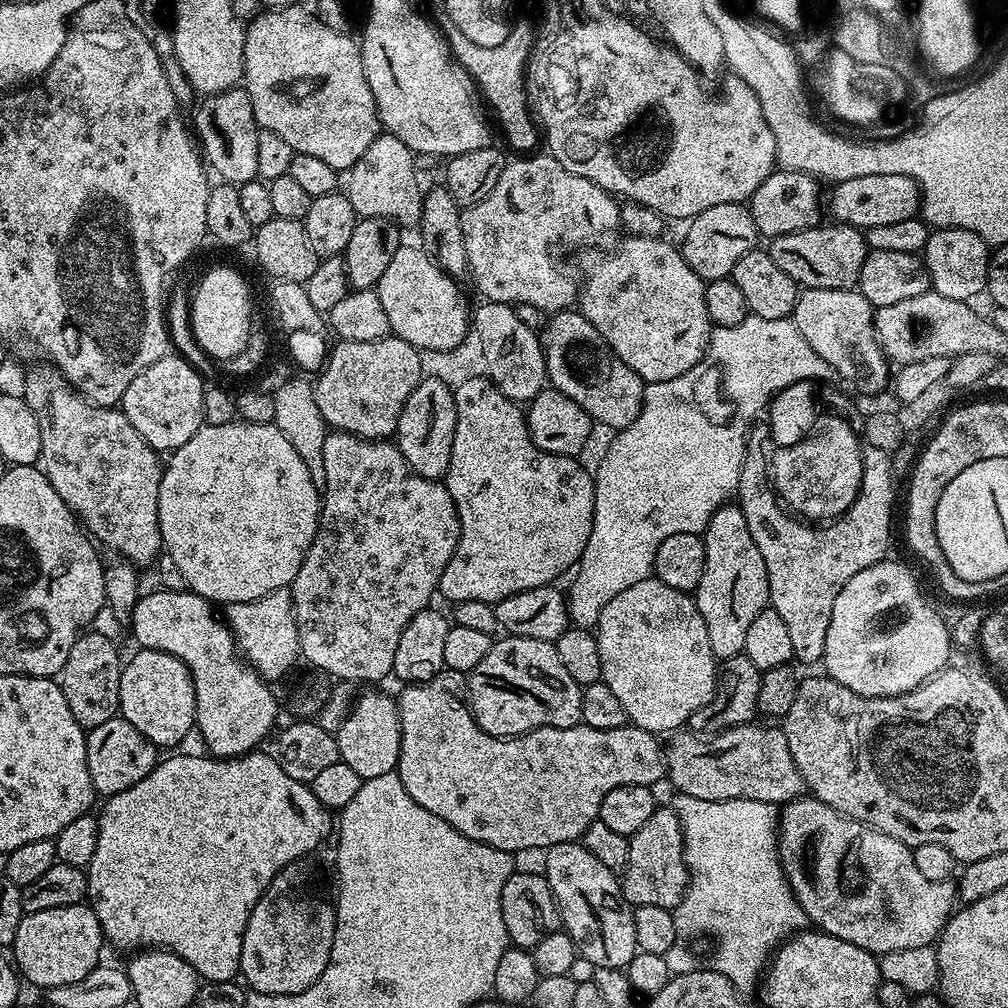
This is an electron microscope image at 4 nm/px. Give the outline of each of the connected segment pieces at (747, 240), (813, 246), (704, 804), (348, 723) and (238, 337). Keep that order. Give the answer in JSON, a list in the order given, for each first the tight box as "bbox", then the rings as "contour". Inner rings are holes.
[{"bbox":[679,204,758,281],"contour":[[[723,204],[710,206],[687,221],[688,229],[684,232],[684,245],[679,245],[679,252],[685,262],[704,281],[727,280],[731,277],[738,258],[757,247],[758,233],[754,226],[751,211],[744,204]]]},{"bbox":[766,222,870,289],"contour":[[[824,222],[814,228],[774,236],[769,244],[772,245],[767,245],[766,251],[774,266],[779,266],[785,274],[790,274],[790,278],[794,278],[801,289],[855,289],[860,283],[862,262],[866,262],[870,251],[861,229],[839,222]]]},{"bbox":[670,795,806,994],"contour":[[[677,795],[676,801],[671,801],[670,806],[678,814],[680,825],[684,831],[684,861],[688,864],[688,889],[684,892],[684,897],[680,905],[674,909],[676,917],[676,930],[681,937],[684,936],[713,936],[716,939],[716,953],[710,961],[711,967],[715,971],[721,972],[741,994],[757,991],[762,977],[776,951],[789,936],[796,935],[805,927],[806,917],[802,906],[796,900],[796,895],[792,893],[792,888],[788,884],[788,875],[784,872],[784,865],[780,863],[780,846],[778,843],[778,808],[775,804],[766,802],[754,802],[753,800],[699,800],[689,796]]]},{"bbox":[334,692,402,781],"contour":[[[384,692],[357,695],[355,704],[349,710],[349,716],[334,735],[338,742],[341,761],[350,766],[350,770],[354,770],[354,774],[358,774],[361,781],[396,772],[402,746],[402,730],[396,700],[393,697],[388,697]]]},{"bbox":[192,268,253,362],"contour":[[[232,268],[210,269],[192,296],[192,332],[201,350],[218,362],[234,359],[242,353],[253,329],[252,296],[247,282]]]}]

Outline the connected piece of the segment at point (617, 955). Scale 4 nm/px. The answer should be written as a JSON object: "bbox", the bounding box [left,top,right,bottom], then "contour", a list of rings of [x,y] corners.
{"bbox":[542,843,638,969],"contour":[[[583,843],[556,844],[543,853],[544,869],[542,875],[547,880],[552,896],[560,911],[560,922],[563,931],[576,944],[576,951],[581,957],[588,959],[593,969],[623,968],[627,969],[638,951],[634,938],[633,905],[624,896],[624,890],[617,873],[606,870],[590,850],[584,848]]]}

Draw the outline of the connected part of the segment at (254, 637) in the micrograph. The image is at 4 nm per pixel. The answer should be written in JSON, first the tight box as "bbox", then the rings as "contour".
{"bbox":[223,587,301,680],"contour":[[[291,587],[279,588],[254,602],[229,604],[223,609],[223,619],[236,638],[241,656],[252,665],[265,680],[280,680],[301,659],[298,626],[294,618]]]}

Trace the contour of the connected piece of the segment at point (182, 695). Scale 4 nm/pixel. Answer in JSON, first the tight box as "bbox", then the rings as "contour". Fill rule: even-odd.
{"bbox":[119,648,196,749],"contour":[[[140,648],[120,669],[119,715],[123,716],[138,734],[155,744],[157,749],[180,744],[193,731],[196,723],[196,695],[190,670],[174,654],[162,650]]]}

